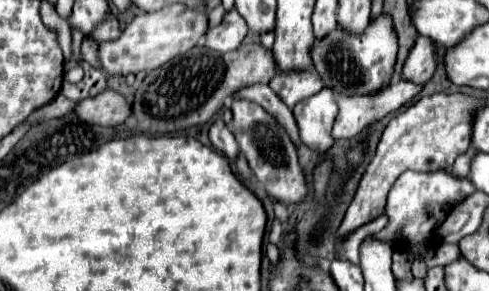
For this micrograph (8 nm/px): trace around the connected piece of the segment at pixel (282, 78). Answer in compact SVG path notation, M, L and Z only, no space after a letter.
M305 69L303 73L277 73L269 81L269 87L285 101L287 107L293 107L297 101L319 93L319 89L323 89L323 81L315 69Z

